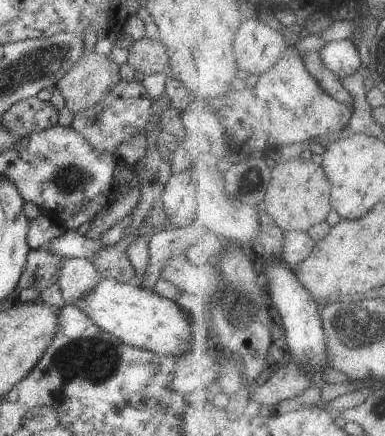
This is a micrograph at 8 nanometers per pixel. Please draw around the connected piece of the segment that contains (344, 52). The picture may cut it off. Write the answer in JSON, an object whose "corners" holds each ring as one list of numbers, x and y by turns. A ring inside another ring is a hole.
{"corners":[[334,40,322,49,324,61,341,78,356,75,362,69,363,53,354,40]]}

